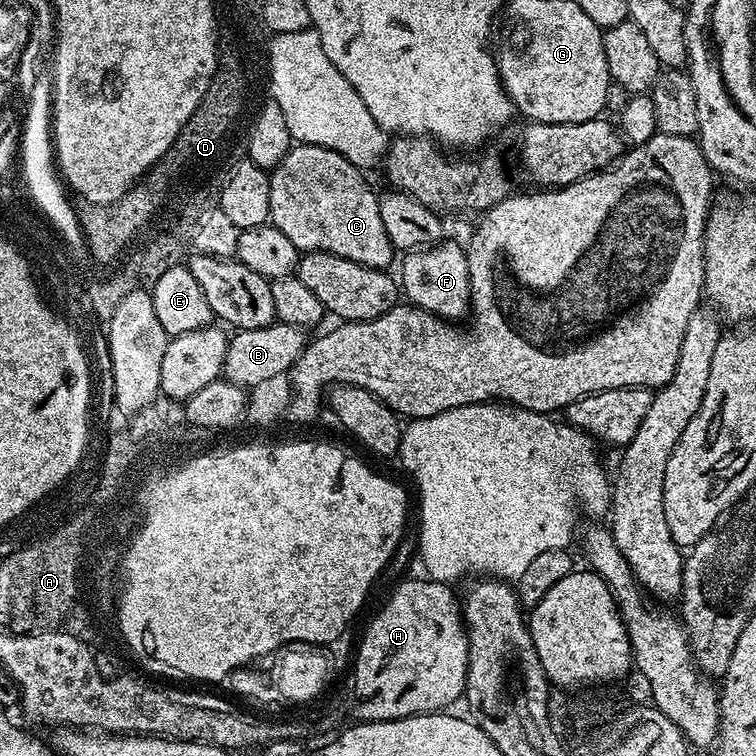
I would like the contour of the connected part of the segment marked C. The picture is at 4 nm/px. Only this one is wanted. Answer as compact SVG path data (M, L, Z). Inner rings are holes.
M296 144L289 148L287 154L271 169L270 182L270 214L269 221L301 252L329 252L338 254L338 258L350 258L350 262L358 262L371 268L389 267L394 249L386 238L386 228L382 226L380 213L380 196L372 193L363 171L346 162L342 154L334 150L326 150L326 146L313 144Z

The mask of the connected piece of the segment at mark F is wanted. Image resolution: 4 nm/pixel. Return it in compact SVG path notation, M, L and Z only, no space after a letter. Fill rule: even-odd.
M449 238L441 239L440 243L412 250L400 264L398 284L406 295L407 303L426 310L430 314L440 316L449 322L460 322L469 315L470 301L470 266L465 245L455 244Z

